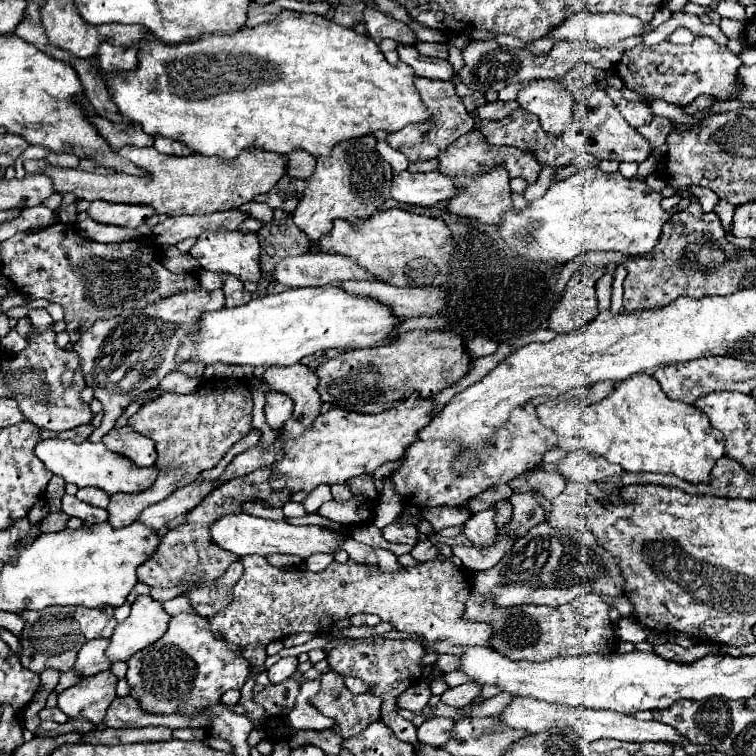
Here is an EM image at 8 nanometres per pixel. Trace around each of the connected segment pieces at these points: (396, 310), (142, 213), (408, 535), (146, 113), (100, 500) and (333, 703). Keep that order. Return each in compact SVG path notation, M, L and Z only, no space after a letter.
M345 280L339 286L349 294L369 296L379 304L387 304L397 318L435 316L445 306L447 296L441 288L397 288L379 280Z
M91 202L87 214L95 222L103 224L115 224L115 226L127 226L137 228L147 222L149 216L155 214L151 206L139 206L139 204L111 204L111 202Z
M389 524L381 530L383 538L387 542L395 542L395 544L409 544L409 546L415 546L417 544L417 528L413 524Z
M285 10L261 26L241 28L235 34L209 34L177 46L151 40L140 46L137 58L137 68L129 72L105 72L97 56L91 62L125 118L141 124L147 134L181 140L203 156L235 158L245 146L259 146L279 154L303 148L313 156L327 156L341 140L377 130L397 132L411 122L429 120L425 104L413 86L413 68L403 62L391 66L369 36L317 14Z
M91 486L81 488L75 496L79 500L83 500L83 502L87 502L91 506L99 506L99 508L107 508L107 504L109 504L109 496L105 492L101 492L99 488L91 488Z
M333 670L325 672L319 676L319 682L321 682L321 690L319 694L315 694L309 704L313 708L317 708L323 716L329 716L335 720L335 726L331 728L337 736L341 736L343 740L345 738L351 738L351 736L357 736L357 732L365 730L369 724L377 722L381 716L379 716L379 708L381 708L381 698L373 696L373 694L353 694L349 692L349 688L345 686L345 680L343 676L335 674Z

